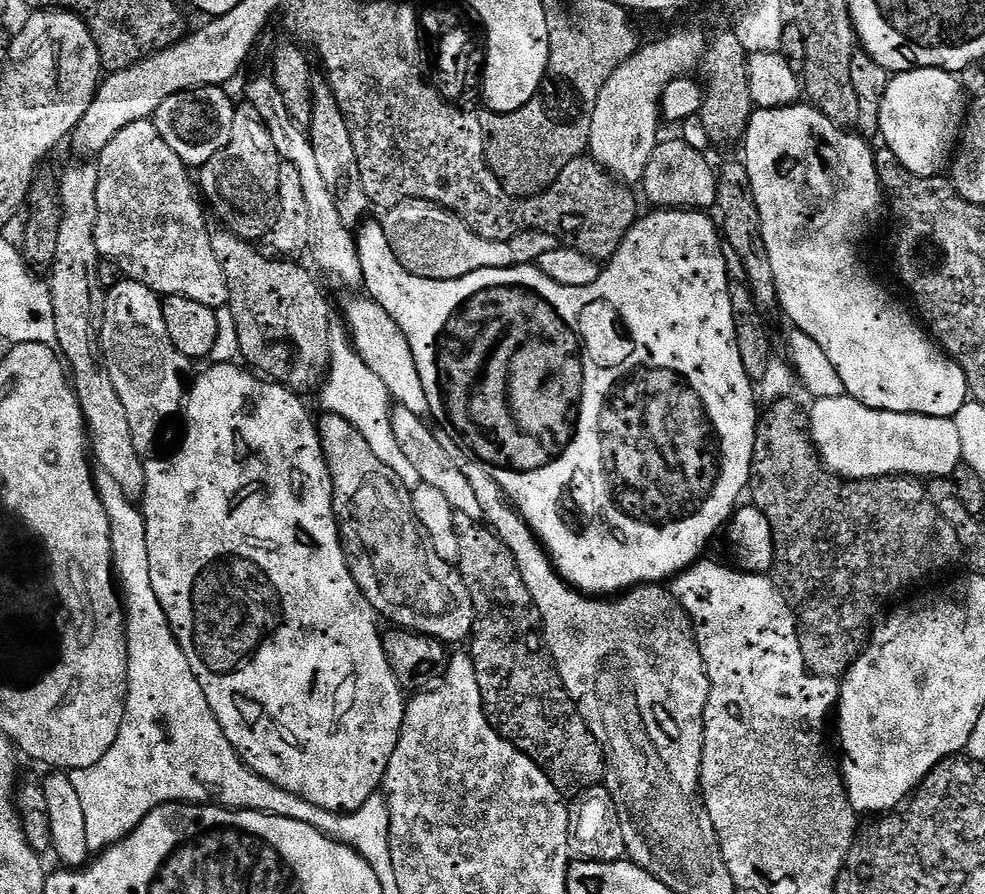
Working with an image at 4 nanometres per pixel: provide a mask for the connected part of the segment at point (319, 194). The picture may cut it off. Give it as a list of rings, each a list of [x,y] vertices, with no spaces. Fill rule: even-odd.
[[[271,75],[256,76],[248,84],[247,103],[262,114],[262,122],[270,130],[270,138],[274,138],[274,146],[278,150],[281,161],[297,167],[298,174],[302,177],[302,187],[306,193],[306,202],[310,213],[310,246],[308,252],[312,260],[328,276],[333,276],[340,284],[356,290],[365,283],[362,272],[362,258],[356,245],[357,237],[353,229],[347,228],[338,214],[338,206],[334,202],[334,194],[330,194],[330,186],[326,182],[318,166],[314,154],[314,146],[310,142],[307,131],[299,128],[290,118],[286,110],[286,102],[282,102],[282,94],[278,94],[278,86],[272,80]]]

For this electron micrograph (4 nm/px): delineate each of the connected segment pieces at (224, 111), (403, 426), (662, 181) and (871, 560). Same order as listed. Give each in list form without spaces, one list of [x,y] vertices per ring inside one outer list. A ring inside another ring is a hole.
[[[223,87],[195,88],[174,94],[158,106],[154,117],[158,134],[162,134],[166,146],[170,146],[184,164],[199,166],[210,162],[210,158],[214,158],[214,154],[221,152],[230,142],[236,104],[224,92],[227,91]]]
[[[399,406],[392,409],[394,436],[398,438],[398,446],[402,446],[402,454],[406,454],[406,458],[410,458],[410,463],[414,465],[414,470],[418,470],[421,484],[435,486],[445,496],[446,502],[450,502],[453,512],[461,512],[467,514],[469,518],[483,521],[482,505],[478,502],[477,495],[474,494],[474,486],[470,486],[469,479],[462,474],[462,470],[458,470],[450,454],[442,450],[436,432],[428,429],[424,423],[426,423],[425,417],[410,414],[410,410]]]
[[[682,138],[676,140],[661,139],[657,143],[654,154],[650,154],[650,162],[646,166],[646,174],[642,181],[642,189],[648,200],[660,210],[682,208],[685,210],[712,210],[716,208],[718,194],[718,172],[707,160],[708,156],[699,152]]]
[[[773,400],[759,417],[750,500],[770,522],[776,544],[770,576],[796,618],[804,664],[813,676],[840,678],[863,654],[874,625],[885,615],[891,600],[915,580],[950,567],[962,553],[962,545],[954,526],[938,514],[938,506],[930,502],[928,489],[919,479],[902,475],[846,480],[829,472],[812,441],[809,413],[794,401]]]

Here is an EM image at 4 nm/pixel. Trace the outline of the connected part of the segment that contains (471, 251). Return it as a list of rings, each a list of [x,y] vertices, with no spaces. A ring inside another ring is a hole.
[[[405,202],[387,209],[383,216],[384,233],[390,242],[390,250],[394,250],[394,258],[398,258],[398,262],[402,262],[402,266],[410,270],[410,274],[418,274],[418,278],[457,280],[466,274],[474,274],[474,270],[510,268],[516,263],[514,250],[509,241],[482,238],[477,232],[470,230],[465,220],[460,220],[447,208],[427,202]]]

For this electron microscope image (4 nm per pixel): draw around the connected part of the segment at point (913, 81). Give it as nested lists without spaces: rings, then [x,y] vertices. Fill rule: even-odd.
[[[940,68],[897,72],[888,81],[880,107],[879,135],[910,174],[938,176],[949,167],[966,119],[966,93],[959,79]]]

